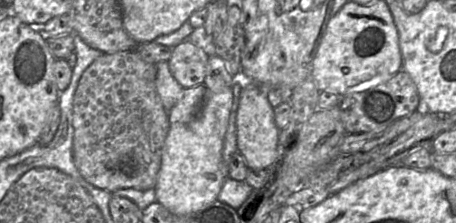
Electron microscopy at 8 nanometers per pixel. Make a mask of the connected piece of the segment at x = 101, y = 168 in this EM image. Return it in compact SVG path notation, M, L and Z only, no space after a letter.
M137 49L125 50L116 53L103 53L95 59L83 72L73 99L73 160L82 177L95 187L113 192L122 188L140 190L154 189L161 167L162 152L166 137L170 130L168 112L163 107L155 88L156 66L142 59Z

